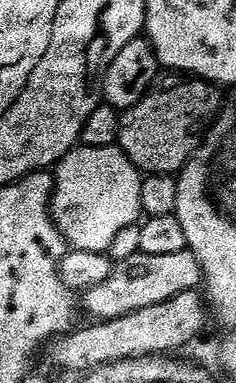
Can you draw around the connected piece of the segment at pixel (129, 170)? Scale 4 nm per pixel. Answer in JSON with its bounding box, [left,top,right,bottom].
[51,145,143,254]

